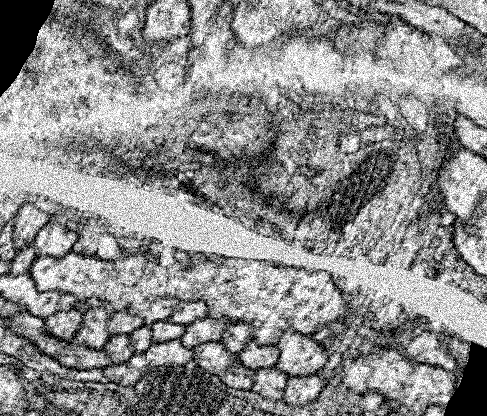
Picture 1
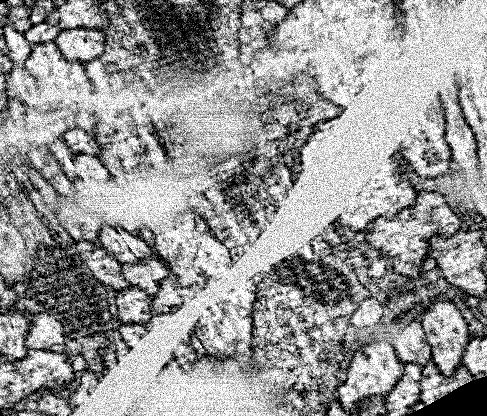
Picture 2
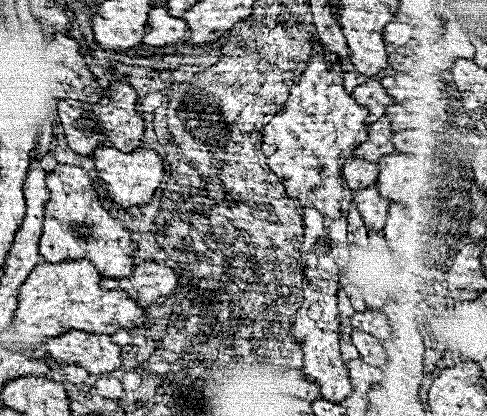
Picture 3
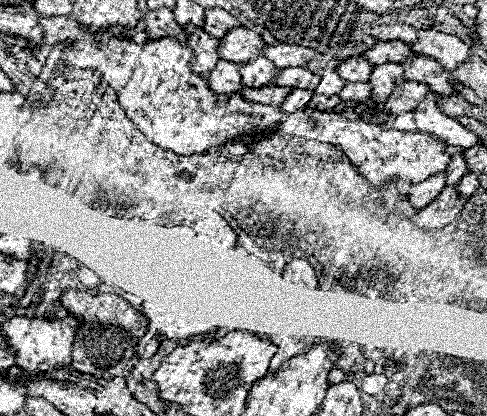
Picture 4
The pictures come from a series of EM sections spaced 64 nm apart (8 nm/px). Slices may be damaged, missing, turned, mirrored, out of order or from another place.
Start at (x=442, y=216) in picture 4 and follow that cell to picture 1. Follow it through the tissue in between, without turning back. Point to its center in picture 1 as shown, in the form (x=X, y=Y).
(x=27, y=221)

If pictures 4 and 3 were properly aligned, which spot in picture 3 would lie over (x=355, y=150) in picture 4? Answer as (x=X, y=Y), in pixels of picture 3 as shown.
(x=306, y=311)

